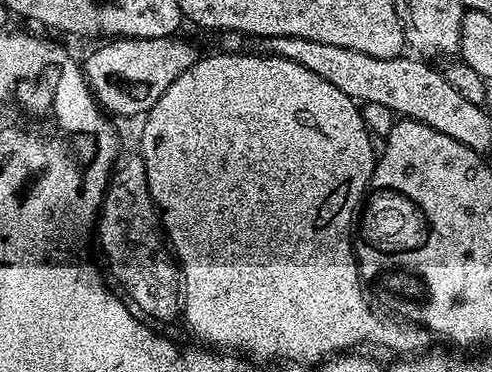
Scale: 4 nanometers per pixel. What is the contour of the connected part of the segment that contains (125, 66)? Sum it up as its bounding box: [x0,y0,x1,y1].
[81,35,201,116]

